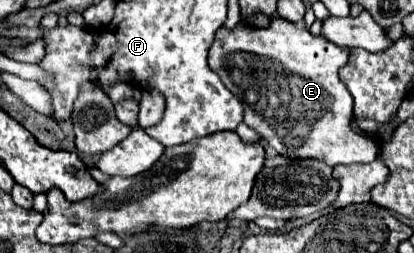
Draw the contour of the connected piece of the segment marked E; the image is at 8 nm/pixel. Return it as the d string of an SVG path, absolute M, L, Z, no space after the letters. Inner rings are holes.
M277 17L269 29L245 29L241 21L233 31L221 27L209 49L209 67L221 77L233 95L241 97L245 105L245 123L279 155L297 159L321 157L321 161L331 167L339 163L371 163L379 153L379 145L373 137L363 137L351 131L349 121L353 117L353 97L339 79L339 69L349 61L349 53L347 47L335 45L325 37L315 37L305 27Z

